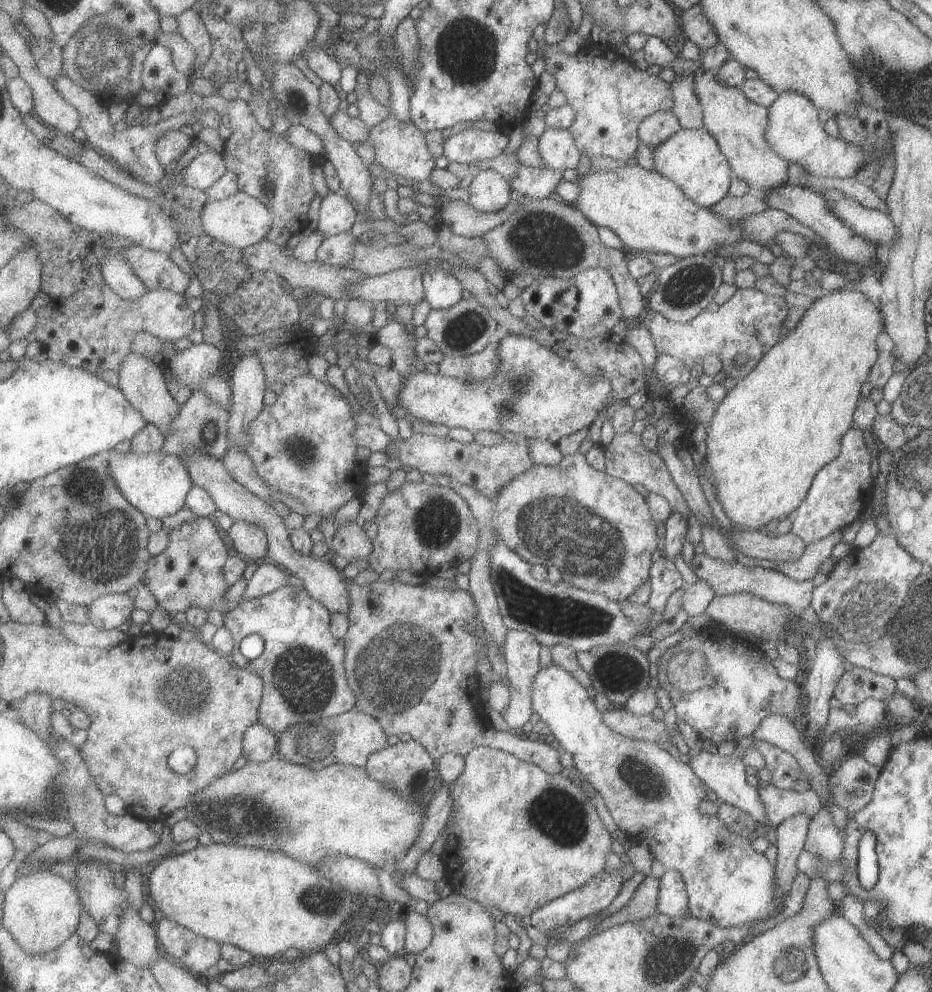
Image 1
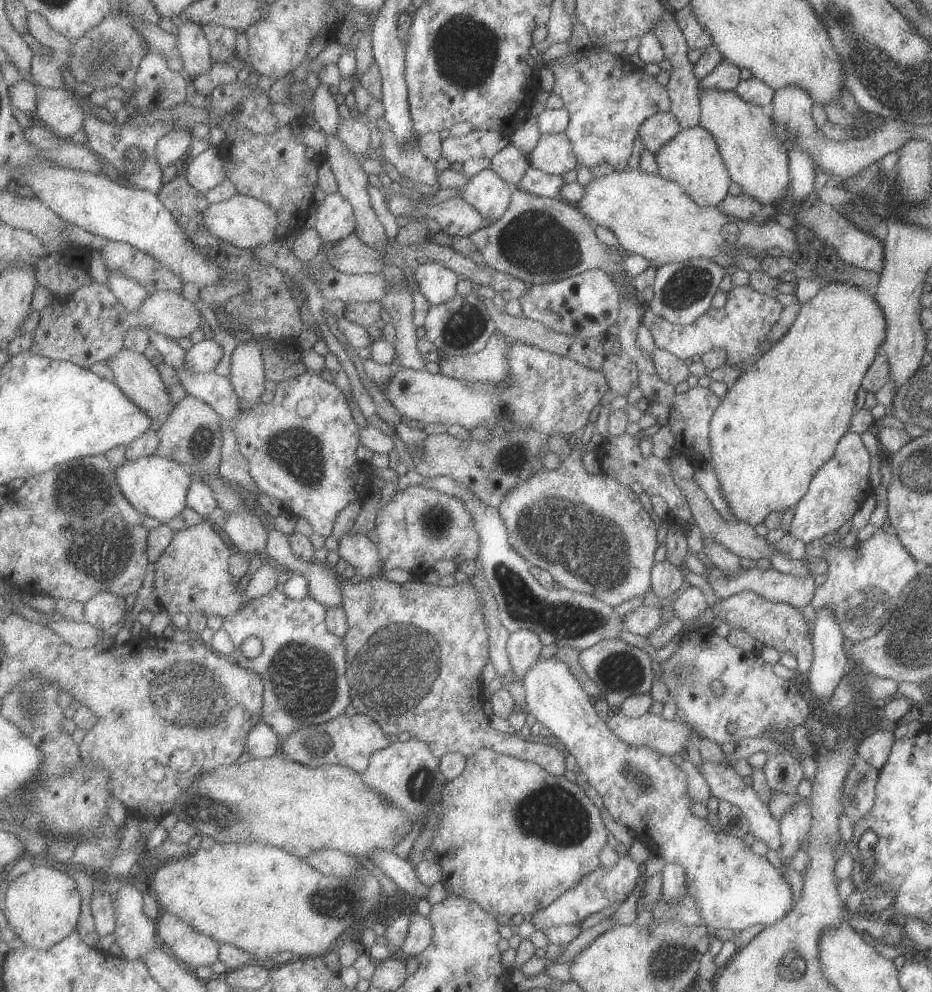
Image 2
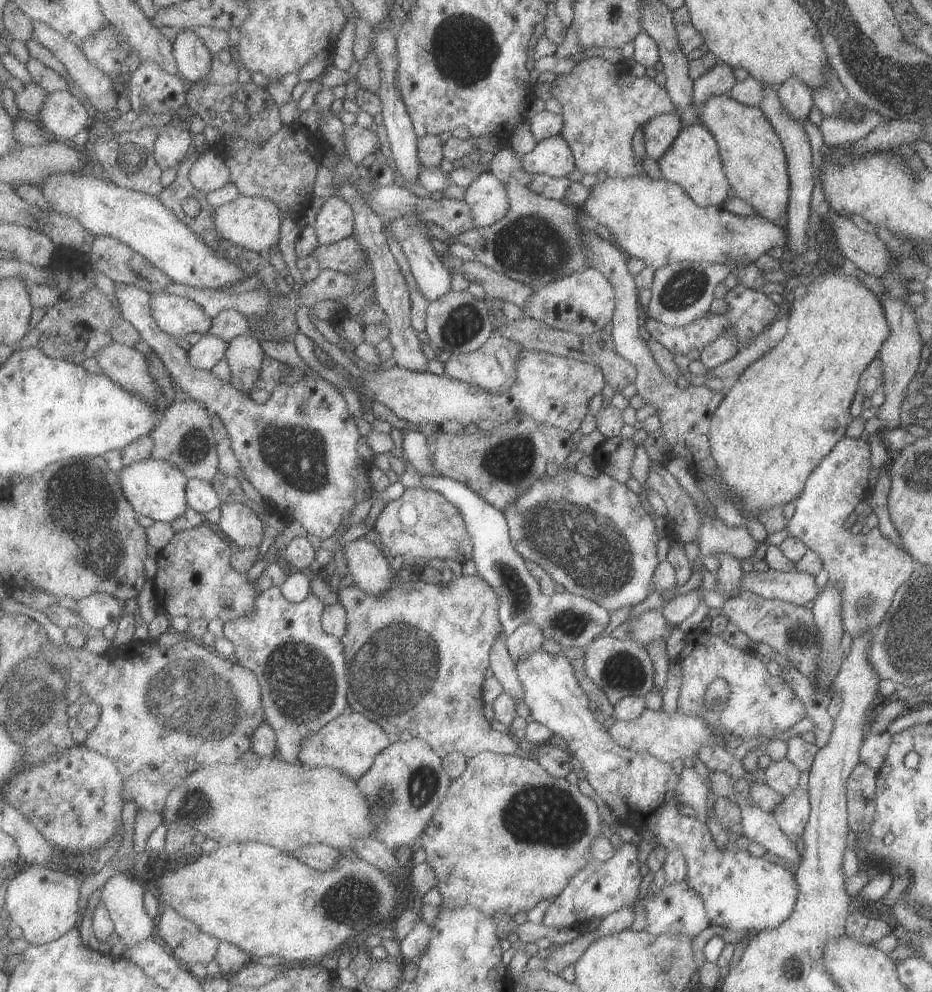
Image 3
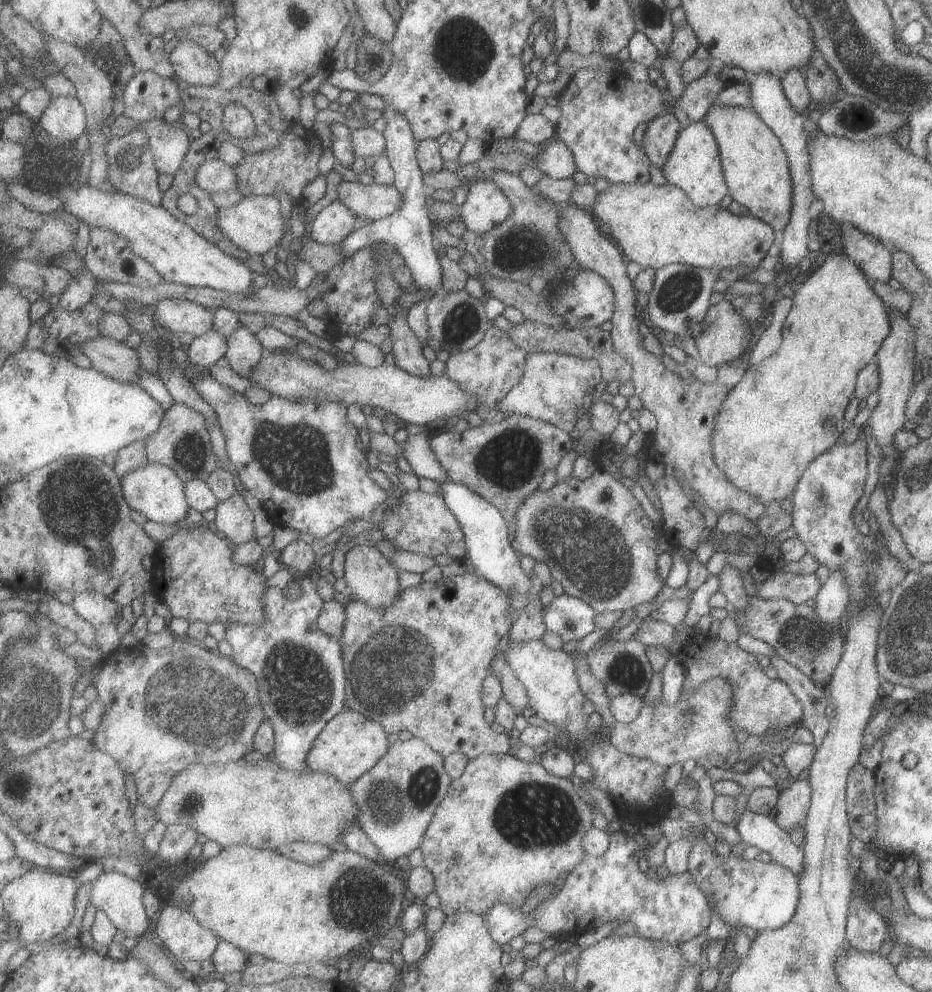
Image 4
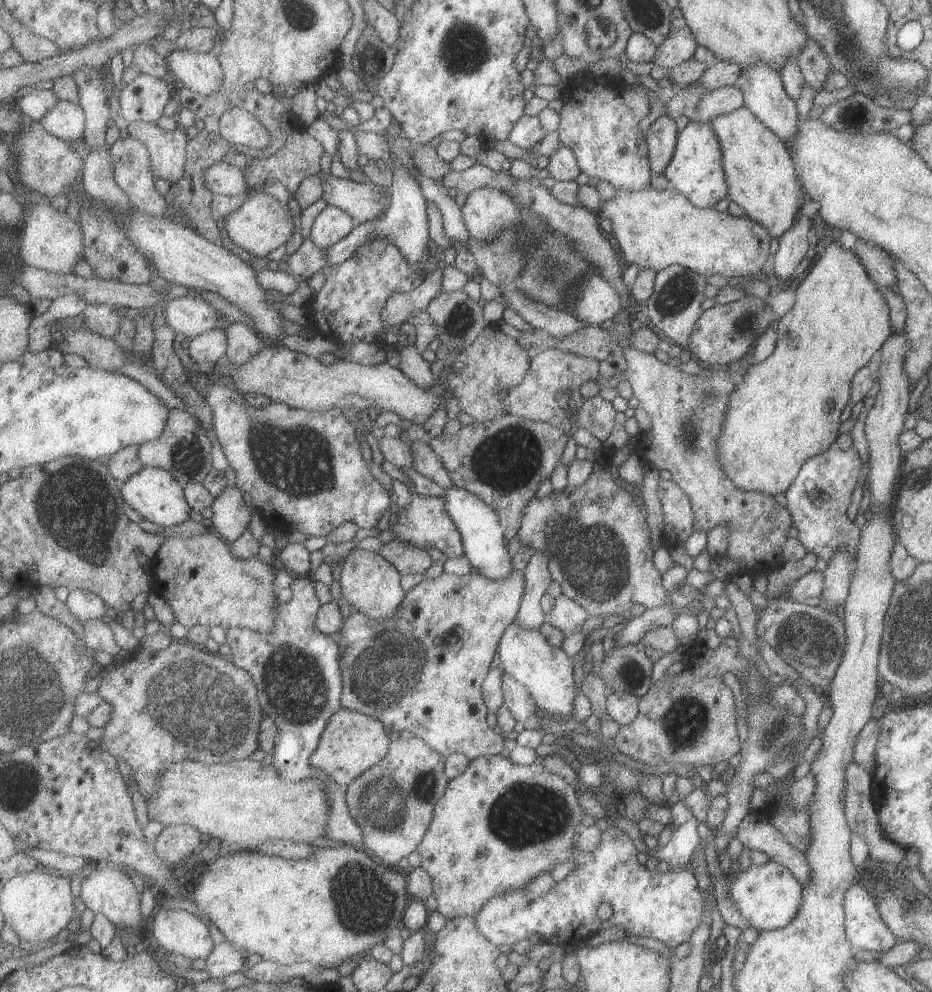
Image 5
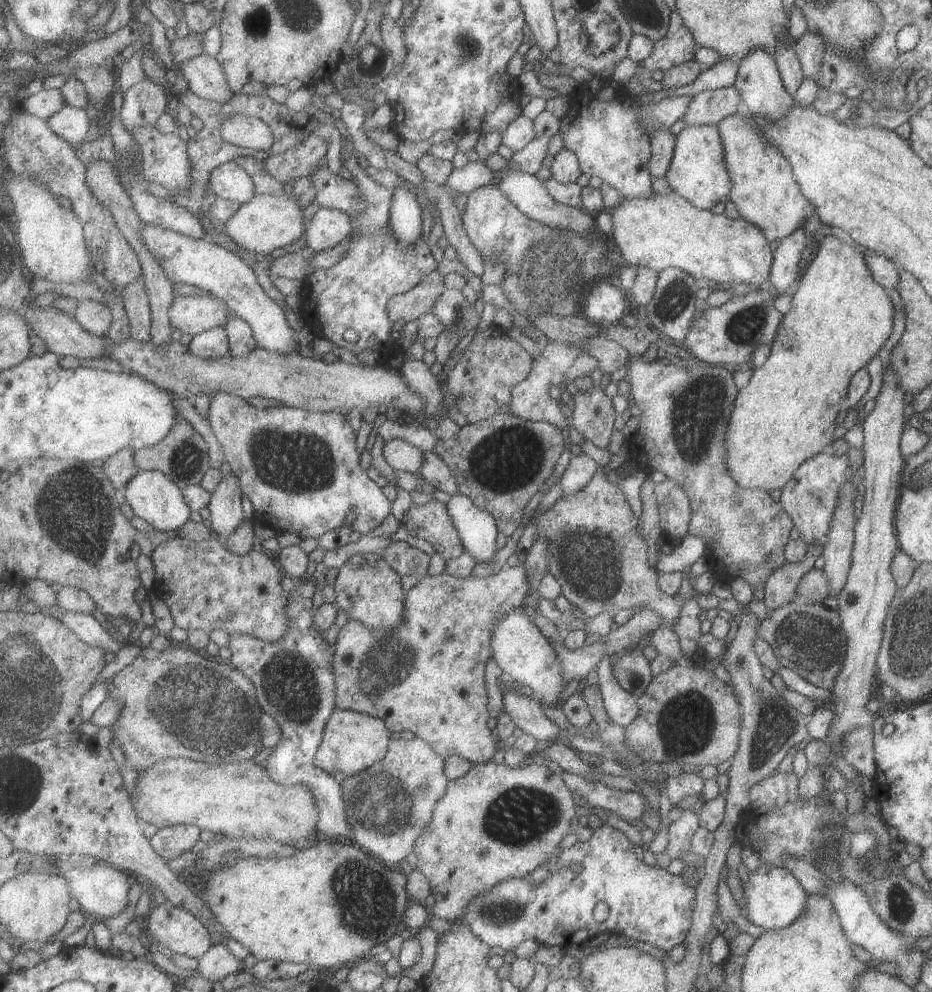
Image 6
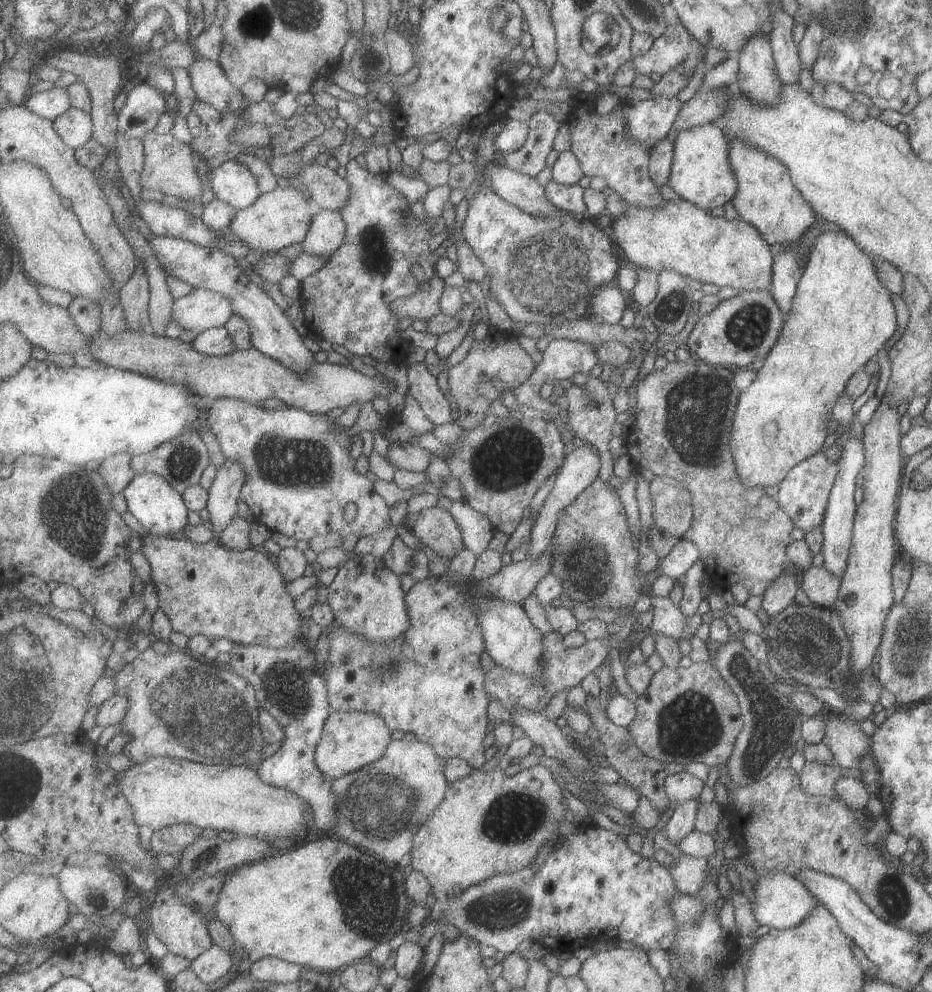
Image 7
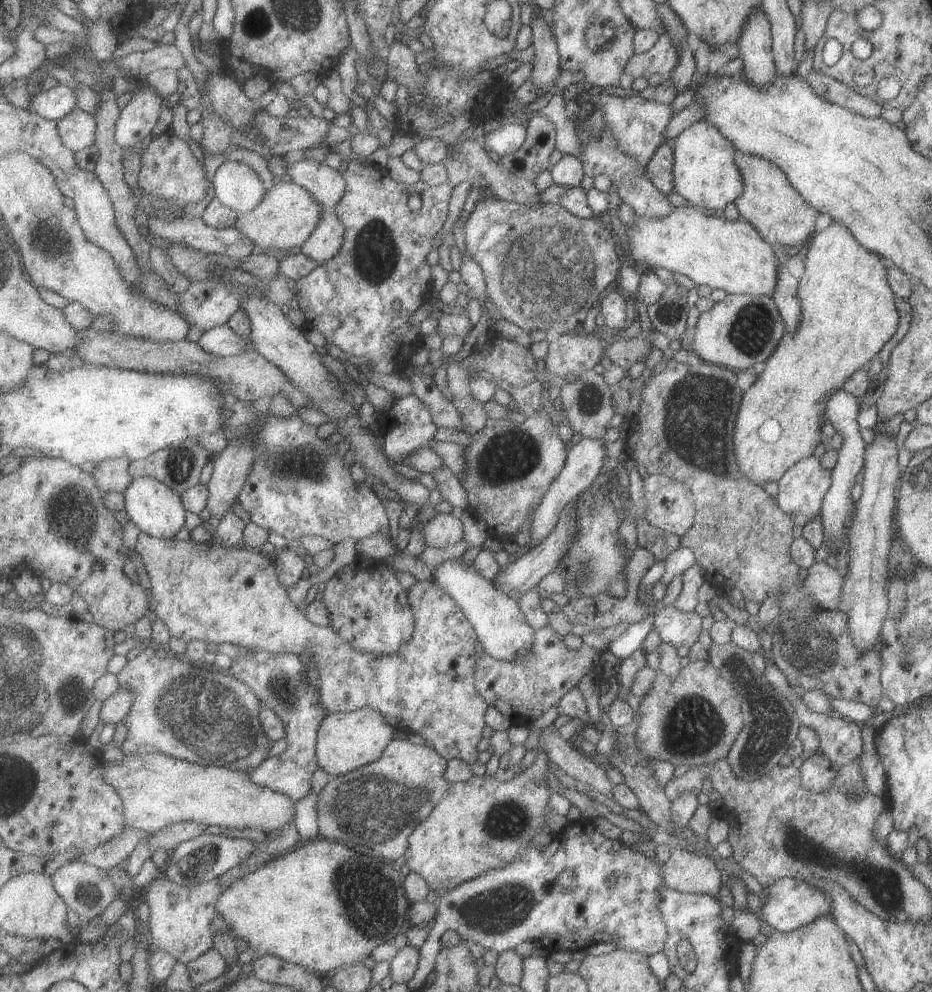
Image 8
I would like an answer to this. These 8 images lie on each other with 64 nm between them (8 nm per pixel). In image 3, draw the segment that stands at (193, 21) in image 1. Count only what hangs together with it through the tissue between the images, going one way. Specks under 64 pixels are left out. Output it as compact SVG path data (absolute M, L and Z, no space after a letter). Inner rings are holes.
M195 29L183 30L178 34L174 44L174 54L179 74L189 85L207 78L216 62L205 42L201 40L201 36L197 36Z

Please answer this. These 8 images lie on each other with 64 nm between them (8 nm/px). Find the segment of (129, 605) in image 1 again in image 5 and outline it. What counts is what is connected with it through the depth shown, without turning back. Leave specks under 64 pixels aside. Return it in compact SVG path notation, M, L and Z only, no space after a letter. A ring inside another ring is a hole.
M72 590L66 603L69 610L83 621L102 620L104 616L113 616L113 611L105 604L105 600L88 590Z

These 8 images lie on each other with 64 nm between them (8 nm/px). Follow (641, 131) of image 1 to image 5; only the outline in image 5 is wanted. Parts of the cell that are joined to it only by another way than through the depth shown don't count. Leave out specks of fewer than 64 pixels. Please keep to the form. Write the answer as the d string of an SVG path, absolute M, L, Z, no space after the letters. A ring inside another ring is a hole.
M661 115L649 125L645 142L647 143L651 173L662 173L671 160L677 134L673 120L669 116Z

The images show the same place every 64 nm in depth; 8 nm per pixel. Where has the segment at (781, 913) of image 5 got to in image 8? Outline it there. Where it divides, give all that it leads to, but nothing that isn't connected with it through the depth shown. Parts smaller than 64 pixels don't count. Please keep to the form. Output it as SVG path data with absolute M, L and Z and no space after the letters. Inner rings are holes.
M782 877L764 891L769 898L762 901L764 904L761 906L761 923L765 922L775 929L777 933L787 933L796 930L814 922L821 916L831 916L832 918L830 898L825 893L822 893L821 890L812 888L807 882L799 878Z

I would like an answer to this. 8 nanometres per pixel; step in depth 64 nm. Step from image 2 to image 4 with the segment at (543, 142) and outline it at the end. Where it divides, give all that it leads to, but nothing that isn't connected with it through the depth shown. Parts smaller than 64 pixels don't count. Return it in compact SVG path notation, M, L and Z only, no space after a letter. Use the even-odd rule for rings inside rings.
M557 136L551 144L543 144L537 155L522 154L520 151L500 153L495 151L491 156L488 153L474 163L463 165L457 170L459 178L463 182L475 180L483 172L505 171L521 172L524 167L536 168L543 175L549 175L556 179L571 178L578 171L577 161L573 151L566 142Z

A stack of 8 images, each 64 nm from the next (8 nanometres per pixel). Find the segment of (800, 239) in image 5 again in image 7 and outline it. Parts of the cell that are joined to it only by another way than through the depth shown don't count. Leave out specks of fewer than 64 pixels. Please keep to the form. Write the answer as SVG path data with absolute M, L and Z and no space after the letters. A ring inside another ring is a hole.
M799 242L789 244L790 249L773 258L771 276L771 297L783 314L789 314L792 299L796 292L797 282L793 278L793 269L797 266L797 248Z

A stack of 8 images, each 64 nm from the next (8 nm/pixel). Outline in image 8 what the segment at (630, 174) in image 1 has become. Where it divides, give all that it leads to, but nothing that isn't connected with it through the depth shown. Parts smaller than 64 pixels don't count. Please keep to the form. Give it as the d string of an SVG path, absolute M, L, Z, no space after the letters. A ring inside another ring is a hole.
M689 205L687 207L672 208L672 212L663 219L647 219L644 217L635 217L635 223L630 227L623 224L625 229L627 229L627 238L629 239L629 246L631 253L626 257L629 262L644 262L648 265L649 269L655 267L660 267L666 269L667 271L680 273L689 278L695 286L705 285L710 289L720 289L725 291L728 294L739 294L739 295L764 295L772 296L773 290L776 286L776 281L778 280L778 260L775 258L775 254L772 252L769 244L765 243L760 235L757 233L757 230L744 220L739 221L729 221L721 220L721 218L707 217L705 214L702 214L701 210Z

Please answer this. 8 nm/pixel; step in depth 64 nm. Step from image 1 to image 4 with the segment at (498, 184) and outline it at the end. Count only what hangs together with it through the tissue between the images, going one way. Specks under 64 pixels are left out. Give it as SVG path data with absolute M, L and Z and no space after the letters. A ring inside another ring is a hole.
M489 178L477 180L468 188L463 204L463 220L477 234L491 232L513 214L509 197Z

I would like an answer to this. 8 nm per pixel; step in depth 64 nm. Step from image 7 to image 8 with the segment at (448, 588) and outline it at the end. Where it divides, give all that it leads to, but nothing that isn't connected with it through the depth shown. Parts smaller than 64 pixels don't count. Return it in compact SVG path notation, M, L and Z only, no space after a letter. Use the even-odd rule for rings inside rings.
M579 496L561 512L556 528L537 547L531 547L521 558L509 563L509 566L503 567L497 579L493 581L499 590L505 591L507 595L519 600L521 596L527 593L527 590L539 586L543 578L546 578L551 573L558 572L565 556L574 544L575 538L582 530L578 520L577 500L579 500ZM142 532L135 546L151 581L151 609L157 618L165 622L172 638L186 644L197 640L214 645L230 643L245 651L269 651L273 655L294 653L307 663L312 660L321 680L318 690L320 700L329 714L370 707L381 712L396 730L421 735L427 746L434 747L447 761L462 759L470 765L478 762L477 744L483 738L486 713L490 708L486 699L479 695L474 682L478 637L459 604L433 579L419 581L409 592L416 621L414 638L399 653L377 657L354 650L332 627L311 622L305 612L291 602L279 581L271 555L246 546L231 548L217 545L214 541L197 543L190 539L157 539Z

